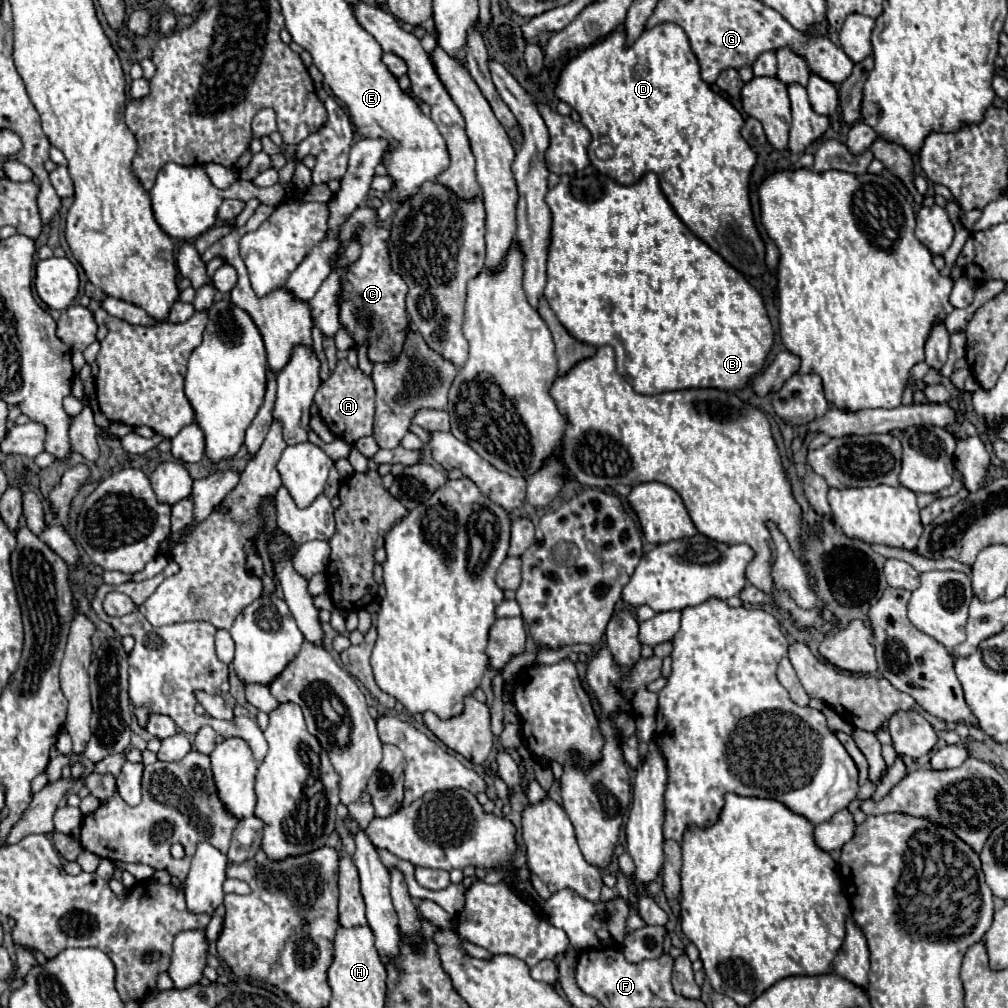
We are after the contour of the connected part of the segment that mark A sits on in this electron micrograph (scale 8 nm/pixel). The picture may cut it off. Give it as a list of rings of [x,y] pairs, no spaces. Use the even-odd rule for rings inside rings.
[[[340,360],[336,370],[330,374],[330,378],[320,386],[320,390],[314,396],[314,402],[320,410],[322,420],[330,428],[330,432],[338,438],[344,438],[346,442],[354,444],[358,438],[372,434],[374,424],[374,384],[368,376],[364,376],[360,370],[354,370],[348,360]]]

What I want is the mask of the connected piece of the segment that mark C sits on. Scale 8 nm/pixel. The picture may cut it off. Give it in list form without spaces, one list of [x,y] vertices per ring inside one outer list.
[[[360,204],[356,212],[352,212],[344,224],[340,226],[340,248],[336,250],[336,256],[332,256],[332,268],[336,268],[338,260],[344,254],[344,248],[352,242],[360,242],[360,256],[352,264],[346,266],[342,276],[342,288],[338,296],[338,320],[340,326],[352,336],[354,346],[366,346],[368,360],[372,364],[380,362],[392,362],[396,356],[400,356],[404,348],[404,340],[410,328],[410,320],[406,314],[406,292],[408,286],[404,284],[402,276],[392,272],[390,256],[388,256],[388,236],[390,228],[378,224],[378,214],[372,206]]]

